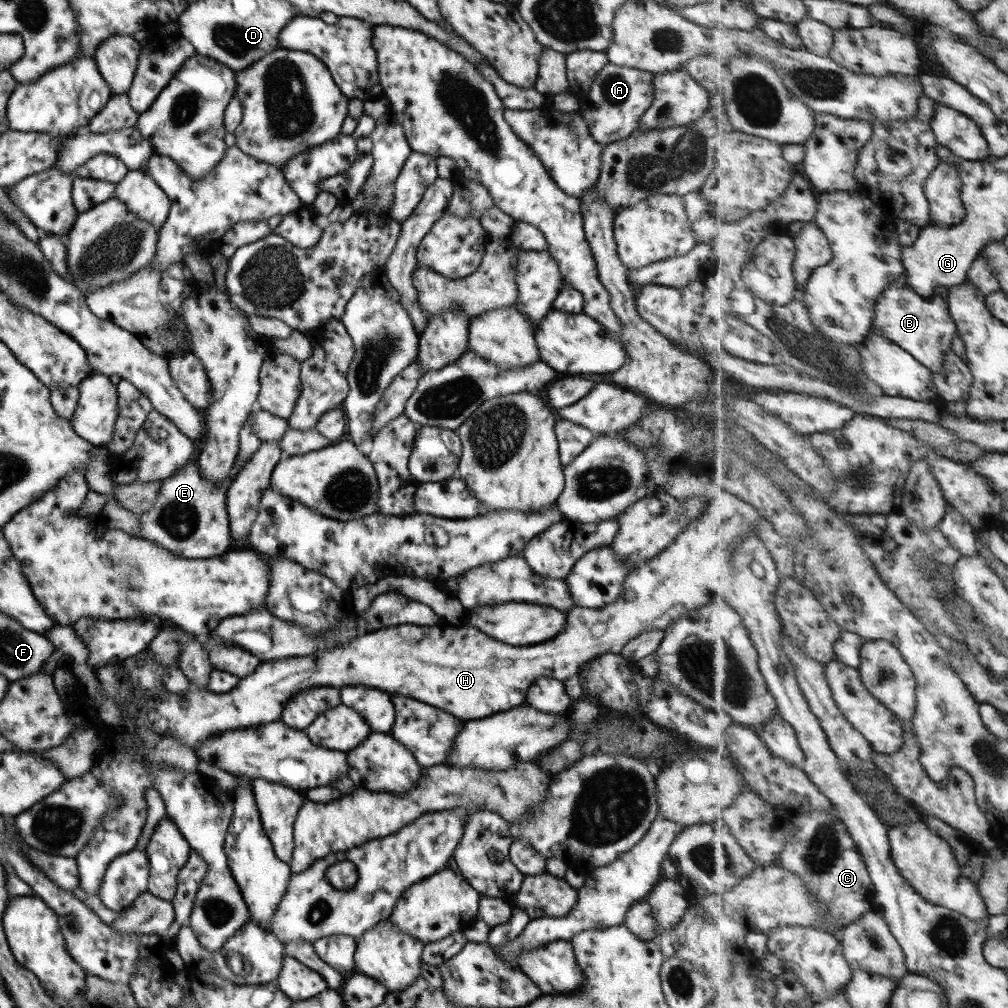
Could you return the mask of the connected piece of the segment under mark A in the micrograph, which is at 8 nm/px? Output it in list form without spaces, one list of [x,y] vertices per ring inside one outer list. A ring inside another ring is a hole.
[[[609,62],[592,82],[590,94],[581,100],[579,112],[582,112],[586,124],[595,141],[602,146],[626,139],[638,127],[640,117],[650,108],[655,100],[652,80],[655,73],[637,68],[618,66]]]

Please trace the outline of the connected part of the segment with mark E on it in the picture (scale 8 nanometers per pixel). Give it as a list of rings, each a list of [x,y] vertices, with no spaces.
[[[252,411],[239,433],[239,451],[231,469],[231,476],[216,485],[203,478],[196,461],[184,464],[184,467],[168,479],[164,479],[154,505],[148,512],[139,516],[140,537],[152,540],[171,553],[187,559],[219,557],[230,550],[232,531],[230,531],[230,519],[226,507],[228,486],[241,470],[239,465],[247,463],[261,444],[261,441],[251,432],[250,423],[252,423]]]

